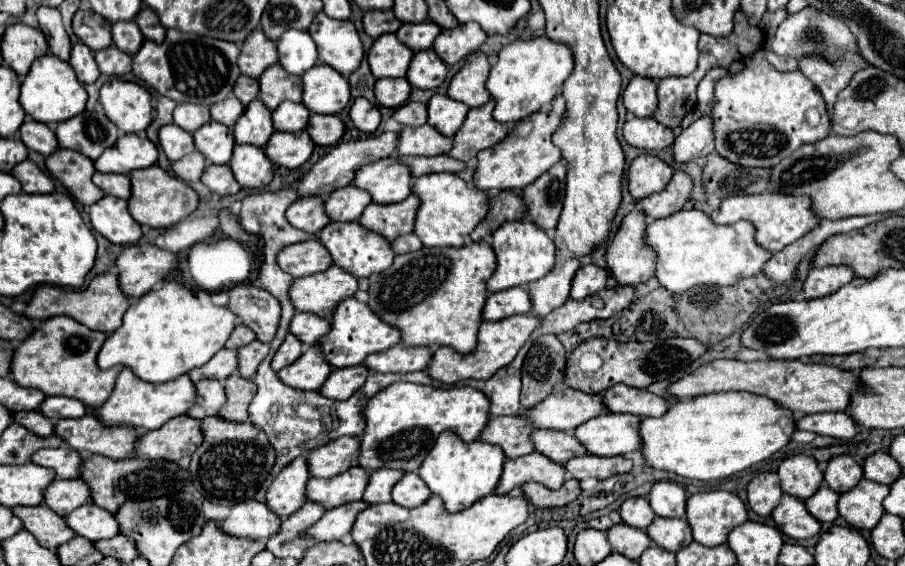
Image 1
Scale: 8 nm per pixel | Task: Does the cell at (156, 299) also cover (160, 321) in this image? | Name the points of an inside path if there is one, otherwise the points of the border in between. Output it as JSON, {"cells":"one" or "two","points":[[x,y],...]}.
{"cells":"one","points":[[158,310]]}

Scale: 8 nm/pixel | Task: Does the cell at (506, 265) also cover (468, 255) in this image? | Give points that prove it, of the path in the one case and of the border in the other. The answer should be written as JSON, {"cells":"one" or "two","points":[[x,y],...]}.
{"cells":"two","points":[[488,293],[487,280],[491,278],[496,268],[495,253],[493,252],[493,249],[491,248],[489,241]]}

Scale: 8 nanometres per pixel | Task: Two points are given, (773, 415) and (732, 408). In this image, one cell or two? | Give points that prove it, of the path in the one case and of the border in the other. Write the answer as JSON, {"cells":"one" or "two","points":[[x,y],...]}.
{"cells":"one","points":[[748,408]]}

